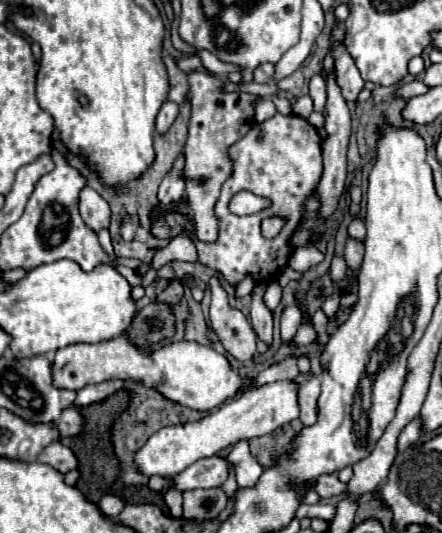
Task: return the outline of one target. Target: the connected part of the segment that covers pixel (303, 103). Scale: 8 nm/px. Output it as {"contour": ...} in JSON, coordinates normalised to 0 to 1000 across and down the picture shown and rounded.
{"contour":[[[697,178],[674,182],[674,186],[670,186],[670,193],[665,193],[665,201],[661,201],[661,212],[665,212],[665,216],[674,216],[674,220],[697,223],[697,216],[706,212],[706,186],[701,186]]]}

